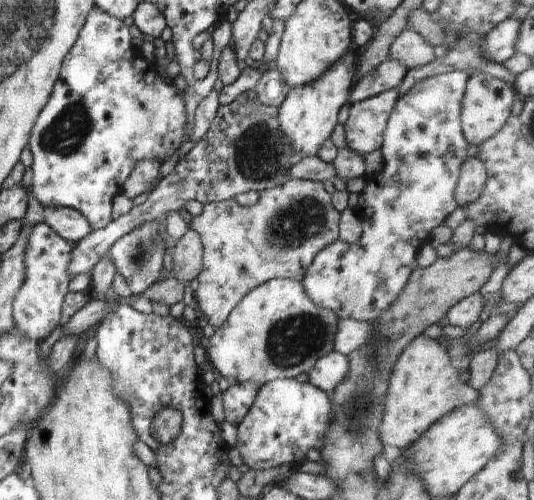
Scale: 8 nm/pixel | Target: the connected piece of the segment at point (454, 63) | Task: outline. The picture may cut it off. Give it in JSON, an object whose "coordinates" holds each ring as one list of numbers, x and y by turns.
{"coordinates":[[480,33,460,35,460,41,450,45,446,55,437,57,431,63,422,65,422,67,414,67,408,70,398,87,398,99,404,97,420,81,450,71,462,71,470,77,476,75,476,73,488,73,488,75,494,75,494,77,498,77,498,79,502,79,502,81,513,86,516,75,510,73,503,64,496,64,487,60,480,51,480,40,482,40]]}

